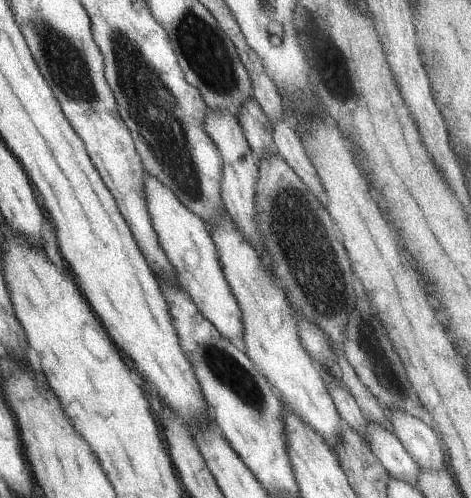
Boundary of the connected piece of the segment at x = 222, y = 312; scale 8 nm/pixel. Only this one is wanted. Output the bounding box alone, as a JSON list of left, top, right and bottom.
[143,174,243,339]

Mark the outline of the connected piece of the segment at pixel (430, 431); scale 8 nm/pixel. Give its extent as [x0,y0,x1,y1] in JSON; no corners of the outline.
[386,408,445,469]

